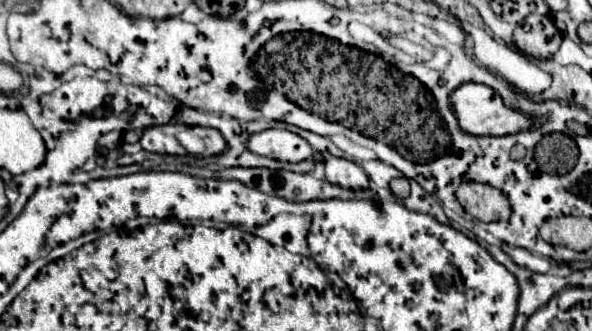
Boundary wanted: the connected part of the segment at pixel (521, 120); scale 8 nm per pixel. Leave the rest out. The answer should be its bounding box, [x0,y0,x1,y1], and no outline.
[451,83,537,135]

